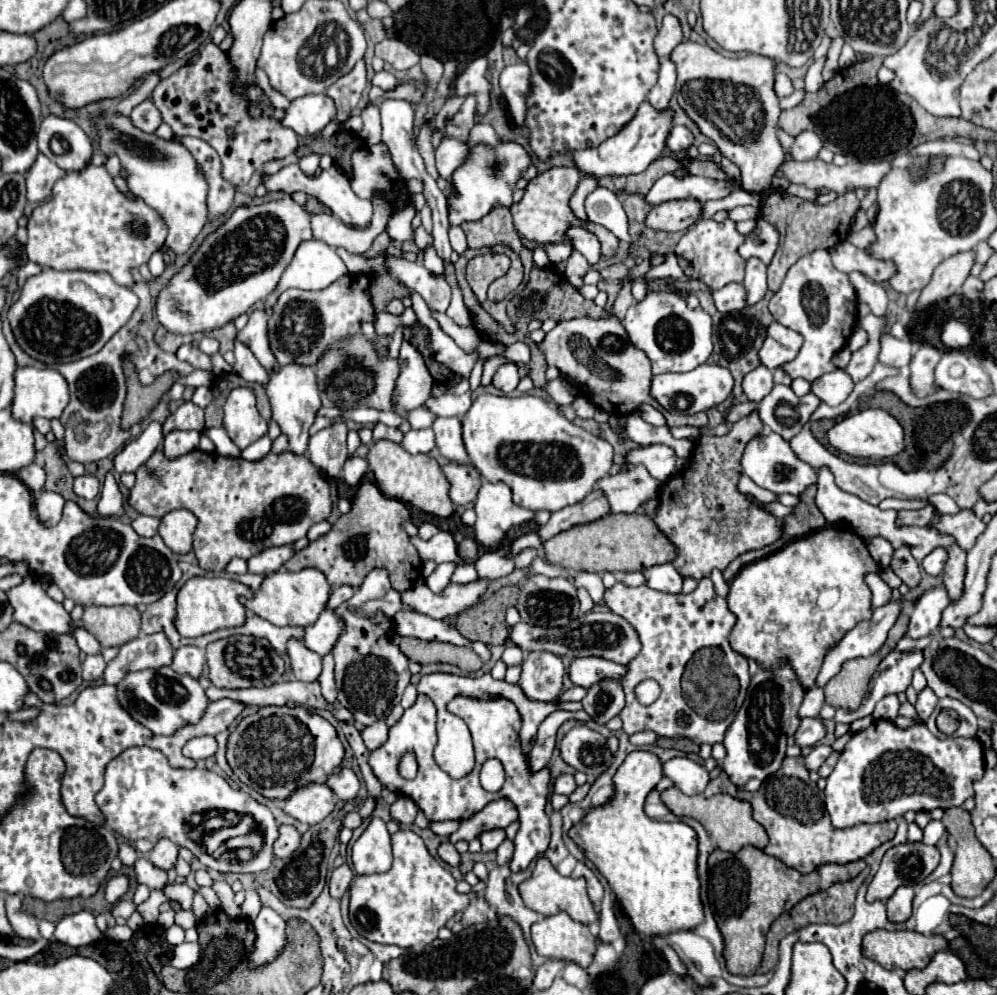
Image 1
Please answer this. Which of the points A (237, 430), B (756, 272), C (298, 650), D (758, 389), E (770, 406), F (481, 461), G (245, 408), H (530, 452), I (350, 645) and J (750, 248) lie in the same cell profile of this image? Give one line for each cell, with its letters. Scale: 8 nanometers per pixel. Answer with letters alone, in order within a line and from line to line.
A G
B
C
D
E
F H
I
J

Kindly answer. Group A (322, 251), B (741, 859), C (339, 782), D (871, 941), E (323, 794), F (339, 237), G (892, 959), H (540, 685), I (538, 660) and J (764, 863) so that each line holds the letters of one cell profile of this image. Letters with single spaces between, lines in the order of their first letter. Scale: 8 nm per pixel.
A
B J
C
D G
E
F
H I

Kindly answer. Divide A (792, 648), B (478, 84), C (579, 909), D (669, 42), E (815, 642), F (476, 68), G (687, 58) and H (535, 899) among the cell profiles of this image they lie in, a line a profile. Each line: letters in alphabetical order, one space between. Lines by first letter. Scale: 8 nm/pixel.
A E
B F
C H
D
G

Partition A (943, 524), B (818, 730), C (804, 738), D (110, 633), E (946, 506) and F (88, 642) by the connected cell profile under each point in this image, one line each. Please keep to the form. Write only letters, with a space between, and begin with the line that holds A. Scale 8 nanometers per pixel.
A
B C
D
E
F

